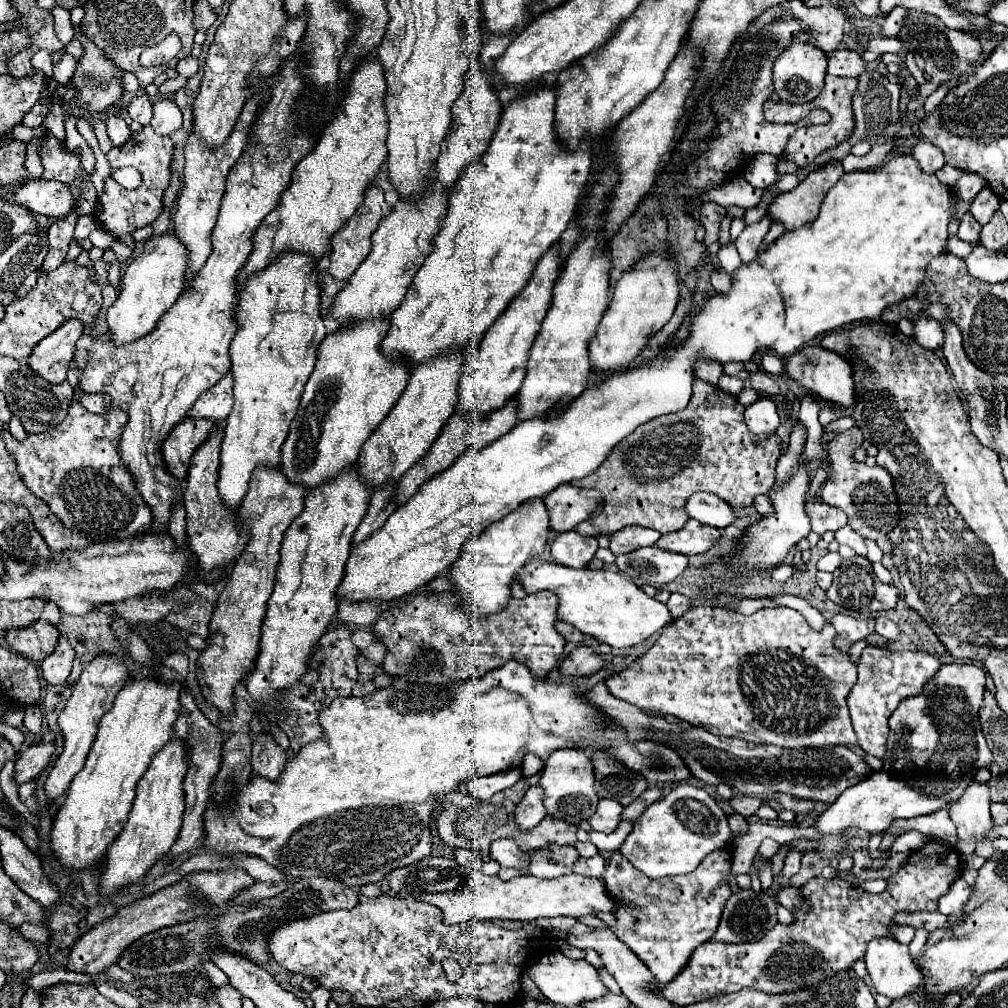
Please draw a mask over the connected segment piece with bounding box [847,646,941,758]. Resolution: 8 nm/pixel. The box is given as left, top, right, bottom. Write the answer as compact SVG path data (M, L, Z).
M867 646L861 654L861 662L857 666L859 680L849 694L849 714L853 720L853 730L859 740L859 748L871 756L885 756L885 742L889 734L887 720L891 712L899 706L903 698L919 694L923 684L933 678L933 674L941 668L941 662L927 652L891 652L887 648Z

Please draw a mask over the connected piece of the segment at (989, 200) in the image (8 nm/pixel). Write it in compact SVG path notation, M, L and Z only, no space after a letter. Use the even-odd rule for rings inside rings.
M983 188L983 190L975 196L975 200L971 202L969 212L975 216L975 220L977 220L979 224L987 224L987 222L991 220L991 216L997 212L997 208L999 208L999 198L997 198L997 194L993 194L989 188Z

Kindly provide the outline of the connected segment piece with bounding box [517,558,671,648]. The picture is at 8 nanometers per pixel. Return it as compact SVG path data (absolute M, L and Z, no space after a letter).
M531 558L519 572L519 582L527 594L537 590L549 590L557 594L559 608L557 618L575 626L583 634L597 638L611 648L629 648L645 642L671 622L671 614L665 604L647 596L631 580L609 570L569 570L557 562L543 558Z

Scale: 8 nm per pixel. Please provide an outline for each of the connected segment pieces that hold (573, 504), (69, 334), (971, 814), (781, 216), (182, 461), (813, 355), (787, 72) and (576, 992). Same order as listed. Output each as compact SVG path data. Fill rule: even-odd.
M563 484L545 496L545 504L549 510L551 528L555 532L569 532L579 522L587 520L599 504L603 504L603 494L597 490Z
M69 320L59 326L33 348L33 354L27 358L29 368L49 384L61 384L67 376L75 352L75 342L81 332L83 326L77 320Z
M969 784L959 800L949 804L949 818L957 826L957 852L973 854L975 844L983 840L983 832L993 828L990 813L991 797L987 784Z
M827 162L819 170L811 172L795 190L779 194L769 206L769 218L785 224L787 230L795 230L813 222L819 216L819 206L829 188L843 176L841 162Z
M183 420L171 430L171 434L165 438L161 446L163 462L167 464L167 472L171 476L179 480L187 476L193 452L205 442L205 438L211 434L215 426L217 426L215 422L205 422L205 420Z
M805 346L797 354L787 360L787 374L789 378L803 384L807 390L817 394L819 398L837 404L841 408L849 408L855 402L855 382L853 382L853 368L845 356L823 350L821 346Z
M791 42L791 46L775 60L773 66L773 82L775 82L775 94L791 104L805 104L817 98L823 90L823 78L827 72L827 56L823 50L819 50L813 44L803 42Z
M549 952L537 960L527 958L523 964L523 972L537 984L537 988L549 1002L555 1002L559 1006L579 1006L583 1000L601 998L607 994L607 988L601 984L597 968L593 968L585 960L571 960L559 952Z

